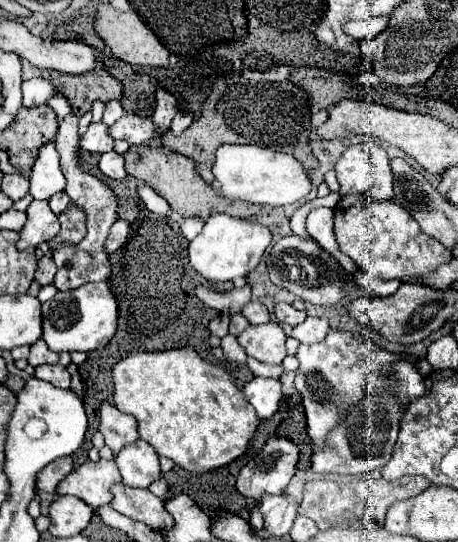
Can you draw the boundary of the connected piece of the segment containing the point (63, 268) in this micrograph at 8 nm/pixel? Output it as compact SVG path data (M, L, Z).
M68 115L60 121L60 129L58 129L54 141L56 141L56 149L58 149L60 159L62 159L64 175L68 179L66 193L70 197L70 203L76 205L78 209L82 209L82 213L86 215L86 227L88 227L88 233L80 243L76 243L76 245L64 243L64 245L54 247L54 251L52 251L52 259L58 267L54 285L56 285L58 291L72 291L72 289L76 289L84 283L90 283L90 281L108 281L110 279L112 265L110 265L110 255L106 251L106 239L110 235L112 223L116 221L118 201L116 201L112 189L108 185L104 185L100 179L92 177L90 173L84 173L84 171L78 169L78 161L76 161L76 155L78 155L78 151L76 151L78 117L76 115Z

